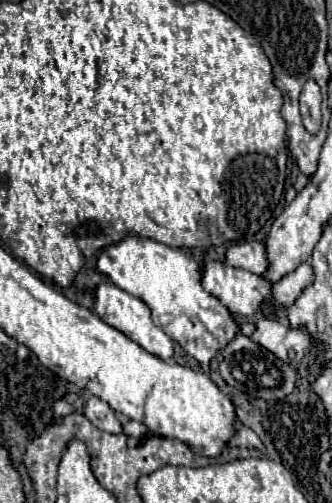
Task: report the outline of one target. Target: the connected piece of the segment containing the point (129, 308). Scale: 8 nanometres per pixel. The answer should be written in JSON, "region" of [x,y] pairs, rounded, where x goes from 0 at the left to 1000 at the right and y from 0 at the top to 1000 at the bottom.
{"region":[[[319,559],[319,563],[301,563],[301,567],[289,571],[283,622],[289,622],[307,638],[319,638],[325,646],[337,646],[343,654],[380,662],[380,670],[392,670],[404,682],[416,682],[416,686],[422,686],[428,694],[440,694],[446,702],[458,702],[458,706],[470,706],[470,710],[482,710],[482,714],[494,714],[494,718],[506,718],[506,714],[518,710],[518,702],[524,702],[524,698],[518,698],[518,674],[512,674],[488,654],[476,654],[476,650],[458,642],[446,606],[440,606],[434,598],[422,598],[422,594],[386,586],[380,579],[367,579],[367,575],[349,571],[343,563],[325,563],[325,559]]]}

